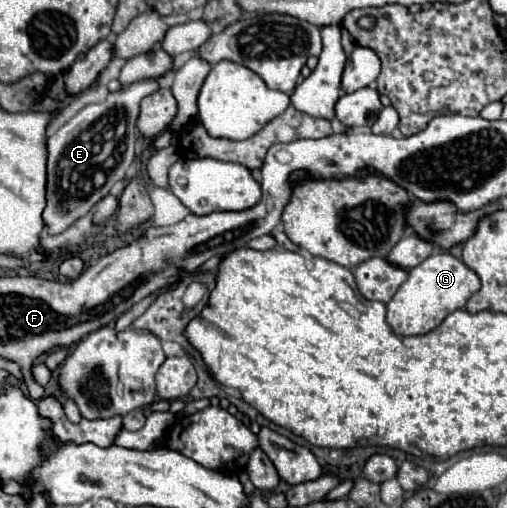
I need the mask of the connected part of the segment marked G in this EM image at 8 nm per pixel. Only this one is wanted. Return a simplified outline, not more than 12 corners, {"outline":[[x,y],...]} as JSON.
{"outline":[[451,253],[409,271],[387,303],[399,335],[463,309],[481,281]]}

